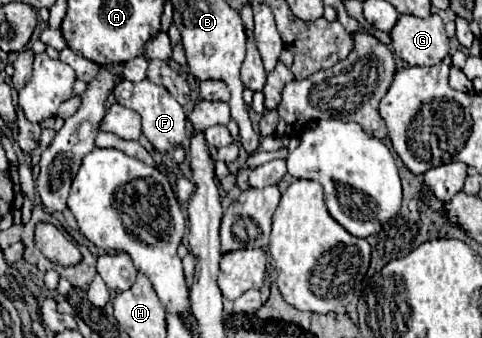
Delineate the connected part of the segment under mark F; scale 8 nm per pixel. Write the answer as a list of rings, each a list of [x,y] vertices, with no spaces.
[[[147,78],[141,80],[141,82],[123,80],[123,82],[119,82],[115,86],[115,98],[117,98],[119,104],[123,104],[123,106],[135,110],[135,112],[139,112],[139,116],[143,120],[143,134],[153,144],[153,148],[159,150],[161,154],[171,152],[175,146],[183,144],[189,138],[185,110],[183,110],[183,106],[173,96],[169,96],[167,88],[161,88],[161,86],[153,84]]]

